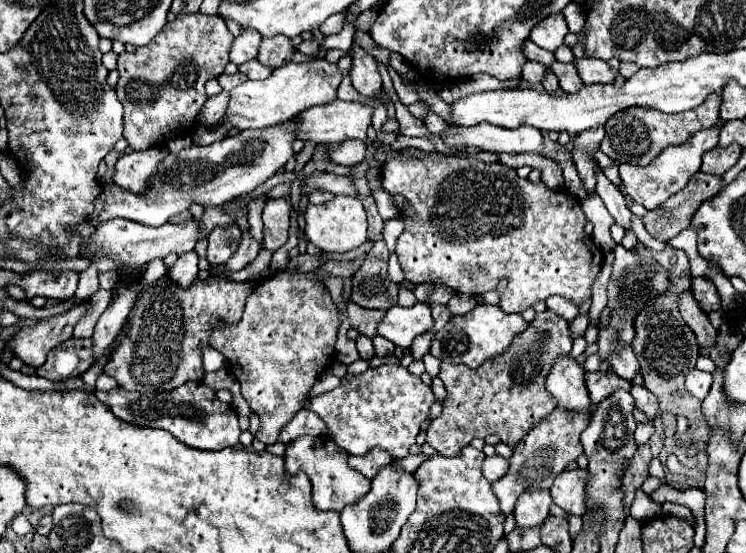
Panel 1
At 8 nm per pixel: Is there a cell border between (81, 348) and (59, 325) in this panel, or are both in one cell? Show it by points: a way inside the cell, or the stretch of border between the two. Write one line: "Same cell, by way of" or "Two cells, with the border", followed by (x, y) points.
Two cells, with the border (36, 368), (45, 363), (51, 349), (72, 338)

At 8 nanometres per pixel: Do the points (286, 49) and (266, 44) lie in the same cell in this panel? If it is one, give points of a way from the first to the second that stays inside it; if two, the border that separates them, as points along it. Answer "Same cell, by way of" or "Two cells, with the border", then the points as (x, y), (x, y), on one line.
Same cell, by way of (276, 48)

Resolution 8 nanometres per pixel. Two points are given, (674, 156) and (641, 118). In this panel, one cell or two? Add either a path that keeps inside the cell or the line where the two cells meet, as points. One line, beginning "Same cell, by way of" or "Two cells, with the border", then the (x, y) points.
Two cells, with the border (620, 164), (649, 165), (651, 161), (656, 160), (663, 149), (682, 145), (693, 137), (695, 133), (721, 126)

